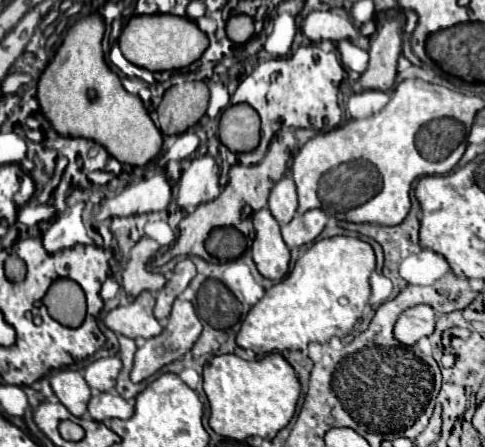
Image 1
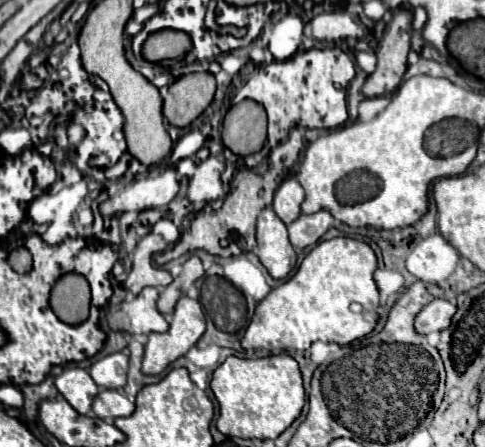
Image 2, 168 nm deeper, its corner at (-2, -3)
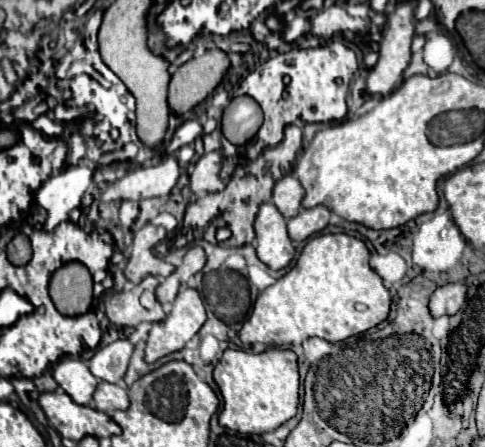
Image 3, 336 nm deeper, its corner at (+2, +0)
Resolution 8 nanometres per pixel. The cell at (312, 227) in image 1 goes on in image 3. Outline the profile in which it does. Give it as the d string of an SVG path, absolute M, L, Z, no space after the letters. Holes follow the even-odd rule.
M326 206L302 210L298 216L288 220L288 234L294 242L304 242L310 236L322 232L328 226L328 220L330 220L330 210Z

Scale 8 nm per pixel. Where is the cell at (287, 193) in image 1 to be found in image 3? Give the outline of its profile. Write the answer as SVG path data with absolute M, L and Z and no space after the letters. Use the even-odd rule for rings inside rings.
M286 174L282 180L274 184L272 204L278 212L288 220L300 212L300 202L304 198L304 188L294 174Z

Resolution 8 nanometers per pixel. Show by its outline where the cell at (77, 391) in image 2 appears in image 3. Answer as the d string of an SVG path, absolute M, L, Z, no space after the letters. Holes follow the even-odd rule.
M62 358L52 368L54 380L58 386L76 402L82 406L92 406L92 394L96 390L98 380L90 374L88 366L74 358Z

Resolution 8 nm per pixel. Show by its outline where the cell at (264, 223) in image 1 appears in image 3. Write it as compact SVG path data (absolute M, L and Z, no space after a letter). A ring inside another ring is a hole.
M272 202L262 204L254 220L256 254L270 270L286 268L294 258L294 246L286 232L286 220Z

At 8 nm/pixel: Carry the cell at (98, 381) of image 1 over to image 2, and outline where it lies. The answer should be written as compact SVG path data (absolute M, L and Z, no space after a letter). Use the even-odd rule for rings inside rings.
M118 351L98 359L90 367L90 377L98 387L122 389L126 385L126 371L128 371L128 355Z

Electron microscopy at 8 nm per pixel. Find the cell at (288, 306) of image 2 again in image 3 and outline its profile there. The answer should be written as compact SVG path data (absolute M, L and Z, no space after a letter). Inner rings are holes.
M320 234L308 240L296 266L256 298L250 318L239 331L242 344L254 353L261 353L274 344L302 344L309 338L303 349L312 366L332 352L329 342L346 340L380 324L388 318L392 296L368 260L366 244L354 236Z

